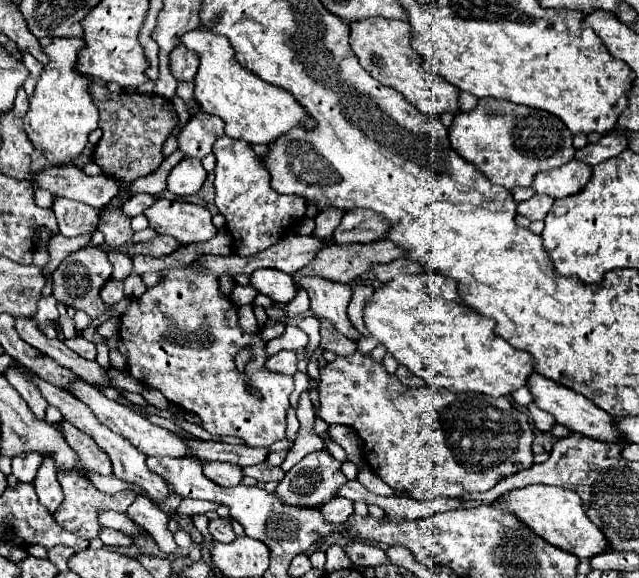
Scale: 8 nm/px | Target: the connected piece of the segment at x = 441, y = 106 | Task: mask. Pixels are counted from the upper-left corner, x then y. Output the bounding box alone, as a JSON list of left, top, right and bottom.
[349,16,459,114]

